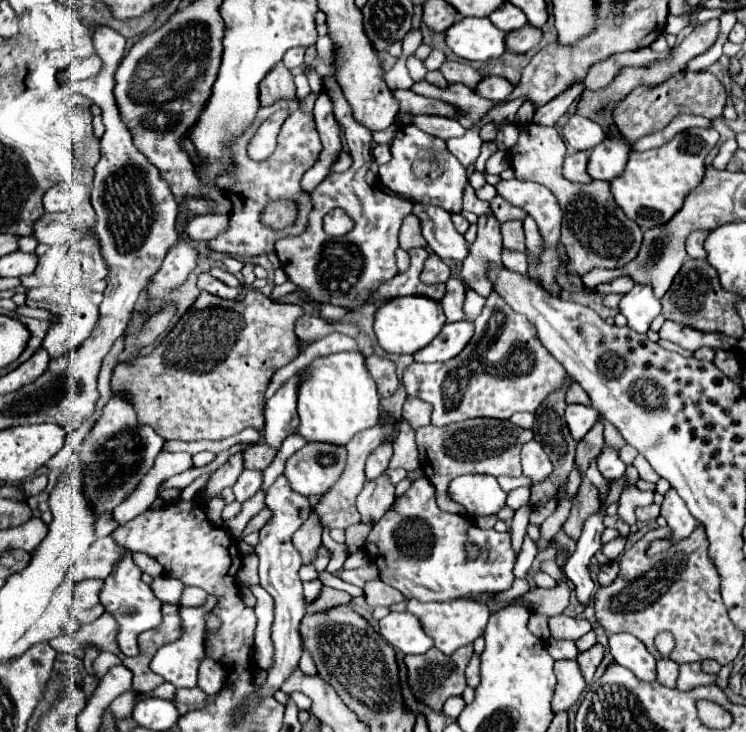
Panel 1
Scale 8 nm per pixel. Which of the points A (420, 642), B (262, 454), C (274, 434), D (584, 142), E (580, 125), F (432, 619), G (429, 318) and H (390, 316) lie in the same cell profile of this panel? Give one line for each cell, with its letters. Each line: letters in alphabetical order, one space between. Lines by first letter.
A
B
C
D E
F
G H

